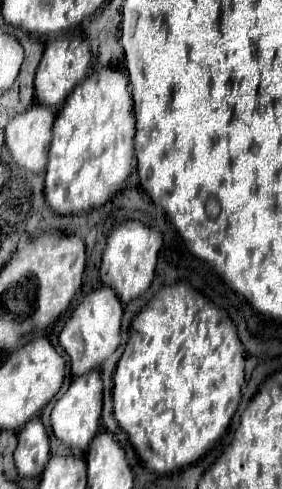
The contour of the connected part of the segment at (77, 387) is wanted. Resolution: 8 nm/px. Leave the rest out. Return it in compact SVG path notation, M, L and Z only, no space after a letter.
M99 370L87 372L85 376L75 376L71 380L69 390L55 402L55 408L51 412L51 426L53 434L71 450L79 452L89 446L89 440L93 438L93 432L101 428L101 406L103 406L103 384Z

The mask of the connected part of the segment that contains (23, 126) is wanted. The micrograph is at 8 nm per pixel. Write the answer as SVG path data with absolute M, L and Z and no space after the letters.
M33 102L25 112L13 116L5 128L5 144L13 160L33 174L45 170L53 120L51 108Z

